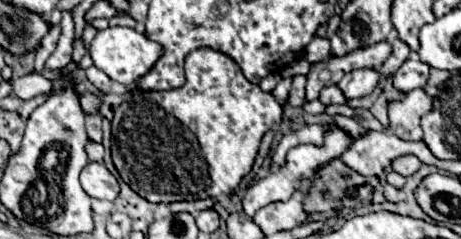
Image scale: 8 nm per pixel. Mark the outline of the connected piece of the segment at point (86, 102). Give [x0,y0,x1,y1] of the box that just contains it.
[81,93,99,113]

